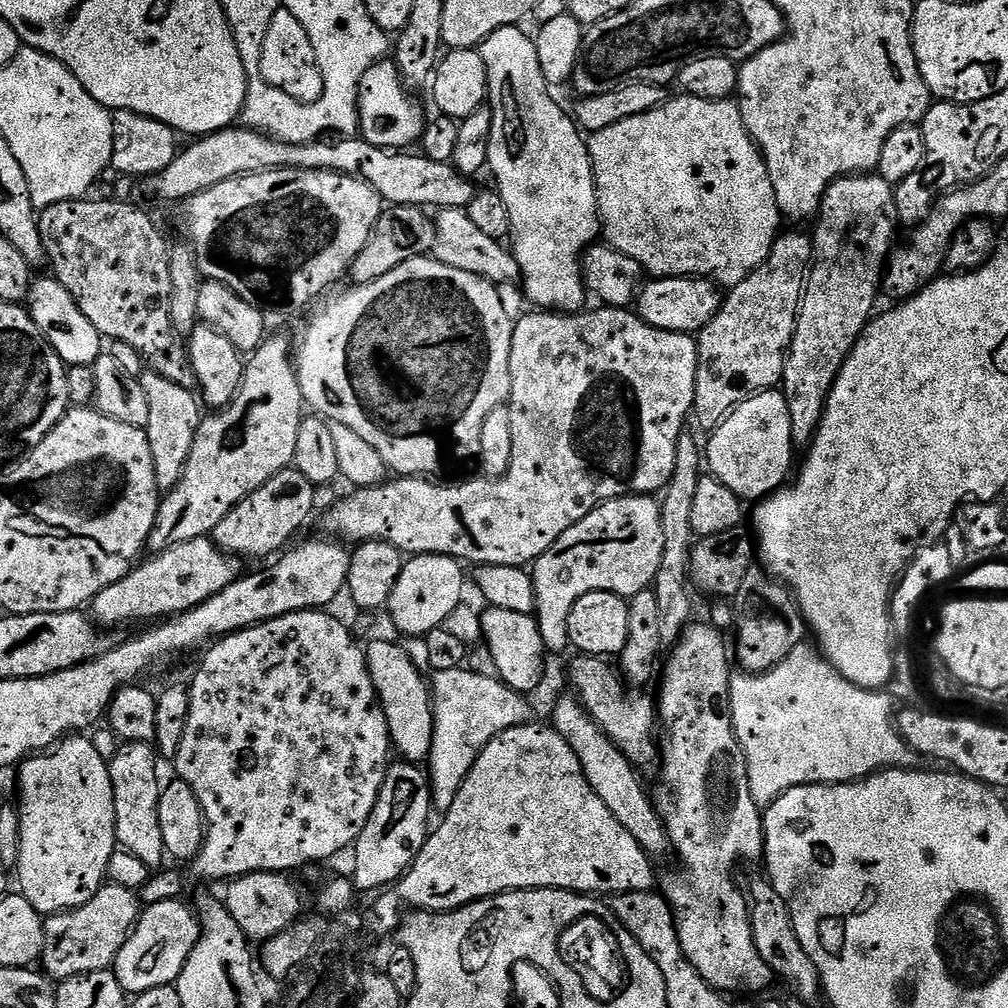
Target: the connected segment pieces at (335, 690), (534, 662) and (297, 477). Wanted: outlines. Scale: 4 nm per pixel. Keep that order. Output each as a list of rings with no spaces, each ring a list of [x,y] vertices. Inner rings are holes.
[[[328,610],[291,612],[282,618],[274,618],[264,624],[255,624],[253,628],[243,628],[240,632],[231,633],[215,641],[203,653],[204,661],[188,688],[190,718],[186,718],[186,734],[182,734],[182,746],[178,746],[174,761],[175,775],[190,785],[204,811],[204,844],[190,864],[193,874],[200,880],[227,882],[251,872],[288,874],[291,873],[291,868],[300,868],[315,860],[328,860],[331,856],[338,855],[343,848],[351,849],[355,845],[374,810],[374,802],[378,802],[382,782],[390,767],[390,737],[386,714],[368,673],[365,649],[362,644],[360,648],[359,642],[352,637],[351,630],[330,613]]]
[[[501,608],[483,609],[480,615],[483,643],[488,646],[501,682],[518,693],[531,694],[542,682],[544,676],[544,656],[546,649],[541,631],[533,615],[515,613]]]
[[[295,466],[282,470],[274,474],[266,486],[258,486],[254,494],[238,502],[238,506],[234,506],[234,510],[230,510],[230,514],[218,522],[210,538],[223,552],[245,561],[260,560],[263,556],[275,557],[289,543],[287,540],[314,516],[316,489],[317,485],[309,482],[306,474],[302,474]]]

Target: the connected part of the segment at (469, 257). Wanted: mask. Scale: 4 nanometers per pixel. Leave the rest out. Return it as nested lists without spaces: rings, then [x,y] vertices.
[[[442,208],[435,213],[431,255],[446,266],[454,266],[454,270],[466,270],[466,274],[474,274],[491,284],[517,283],[520,280],[520,267],[515,256],[501,241],[478,230],[463,208]]]

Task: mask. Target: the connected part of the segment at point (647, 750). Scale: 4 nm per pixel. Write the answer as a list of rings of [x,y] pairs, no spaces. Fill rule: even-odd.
[[[583,654],[575,657],[572,669],[568,676],[572,679],[571,691],[575,693],[584,709],[592,715],[592,721],[603,730],[606,735],[617,744],[622,750],[622,754],[633,766],[648,764],[657,759],[658,744],[652,739],[657,739],[658,732],[658,708],[648,696],[639,696],[639,691],[632,690],[627,696],[620,692],[622,685],[622,676],[615,667],[612,668],[607,659],[598,656],[586,656]],[[656,728],[656,732],[655,732]]]

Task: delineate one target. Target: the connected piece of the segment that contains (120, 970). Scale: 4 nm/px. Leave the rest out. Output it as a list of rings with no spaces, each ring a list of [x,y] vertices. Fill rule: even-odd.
[[[183,899],[167,900],[147,905],[141,911],[135,928],[118,950],[114,971],[126,994],[139,994],[154,990],[154,986],[175,984],[186,966],[186,958],[194,950],[200,937],[200,921],[193,909],[184,905]]]

